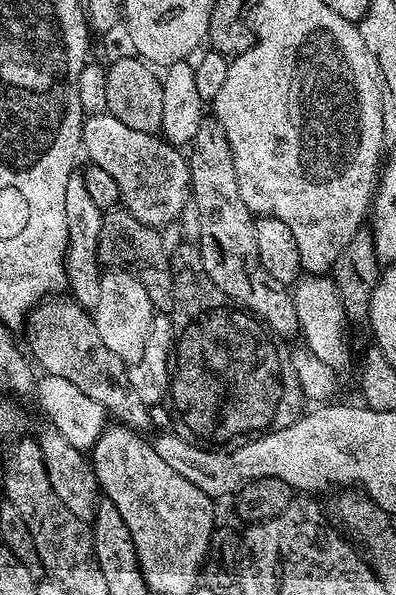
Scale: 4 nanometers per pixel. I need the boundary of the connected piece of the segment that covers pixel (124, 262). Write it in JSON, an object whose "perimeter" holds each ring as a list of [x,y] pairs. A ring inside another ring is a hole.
{"perimeter":[[[125,209],[107,211],[102,216],[100,225],[100,237],[98,238],[98,262],[103,268],[123,271],[136,281],[148,292],[148,301],[152,301],[155,312],[168,313],[172,309],[172,269],[170,268],[170,251],[162,240],[163,232],[157,227],[149,227],[141,223],[135,215]]]}

